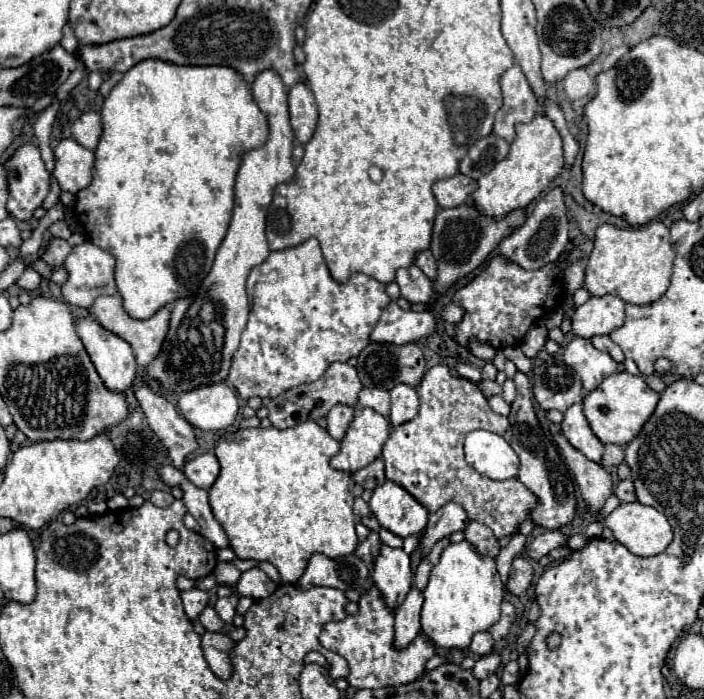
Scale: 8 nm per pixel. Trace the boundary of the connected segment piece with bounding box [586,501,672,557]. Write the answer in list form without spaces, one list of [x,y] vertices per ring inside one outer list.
[[[638,501],[636,503],[620,503],[604,521],[590,523],[586,535],[590,539],[594,539],[602,533],[602,529],[610,529],[614,533],[614,539],[638,557],[652,557],[656,553],[662,553],[668,547],[668,543],[672,541],[672,527],[670,527],[668,519],[654,507],[642,505]]]

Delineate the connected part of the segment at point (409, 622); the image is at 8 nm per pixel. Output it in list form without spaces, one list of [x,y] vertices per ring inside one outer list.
[[[410,587],[404,603],[394,611],[396,615],[396,641],[394,645],[400,649],[400,647],[406,647],[418,633],[420,633],[420,609],[422,609],[422,603],[424,603],[424,595],[418,587]]]

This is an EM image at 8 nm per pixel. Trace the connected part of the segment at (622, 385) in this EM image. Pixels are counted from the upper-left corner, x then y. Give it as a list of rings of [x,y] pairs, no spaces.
[[[618,371],[614,375],[608,375],[588,397],[584,397],[582,405],[586,405],[586,419],[590,423],[590,429],[604,445],[626,445],[640,435],[640,429],[644,427],[644,421],[648,421],[648,417],[654,413],[658,399],[660,395],[652,391],[642,377]]]

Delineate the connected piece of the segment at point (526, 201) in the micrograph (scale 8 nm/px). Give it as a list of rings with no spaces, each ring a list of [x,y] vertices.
[[[536,115],[530,123],[516,125],[516,139],[510,143],[508,157],[478,179],[478,191],[472,193],[472,201],[482,213],[500,219],[512,209],[528,207],[538,195],[542,195],[552,179],[560,175],[562,165],[564,151],[558,129],[546,115]]]

